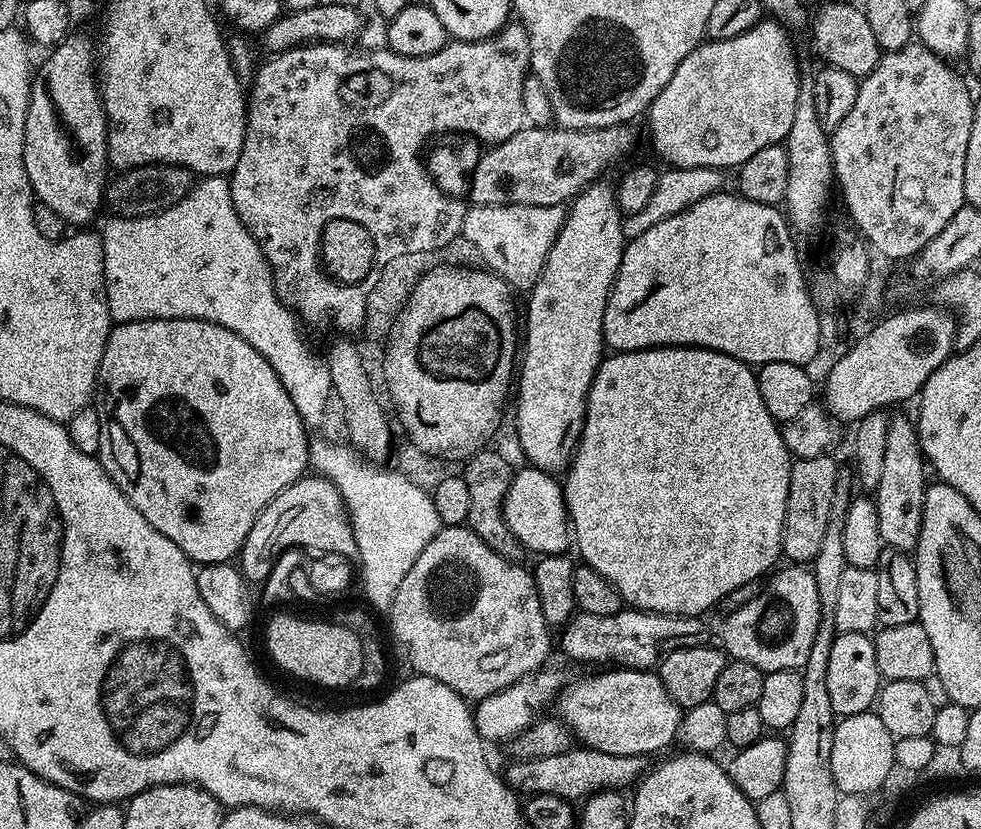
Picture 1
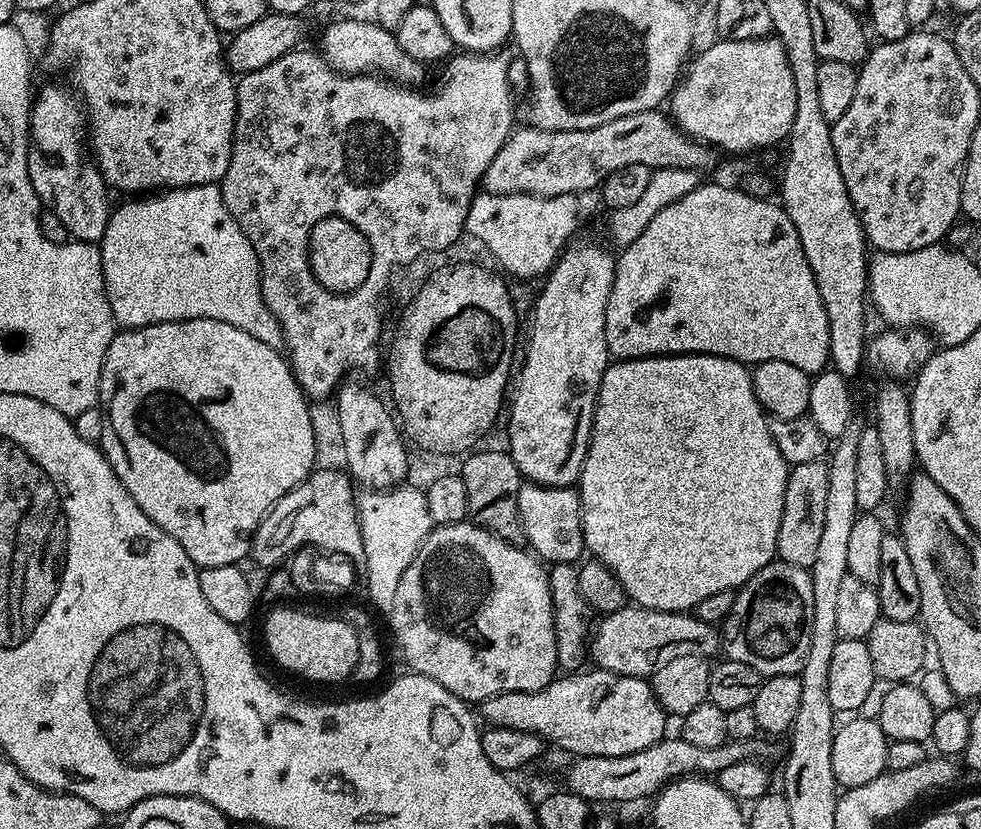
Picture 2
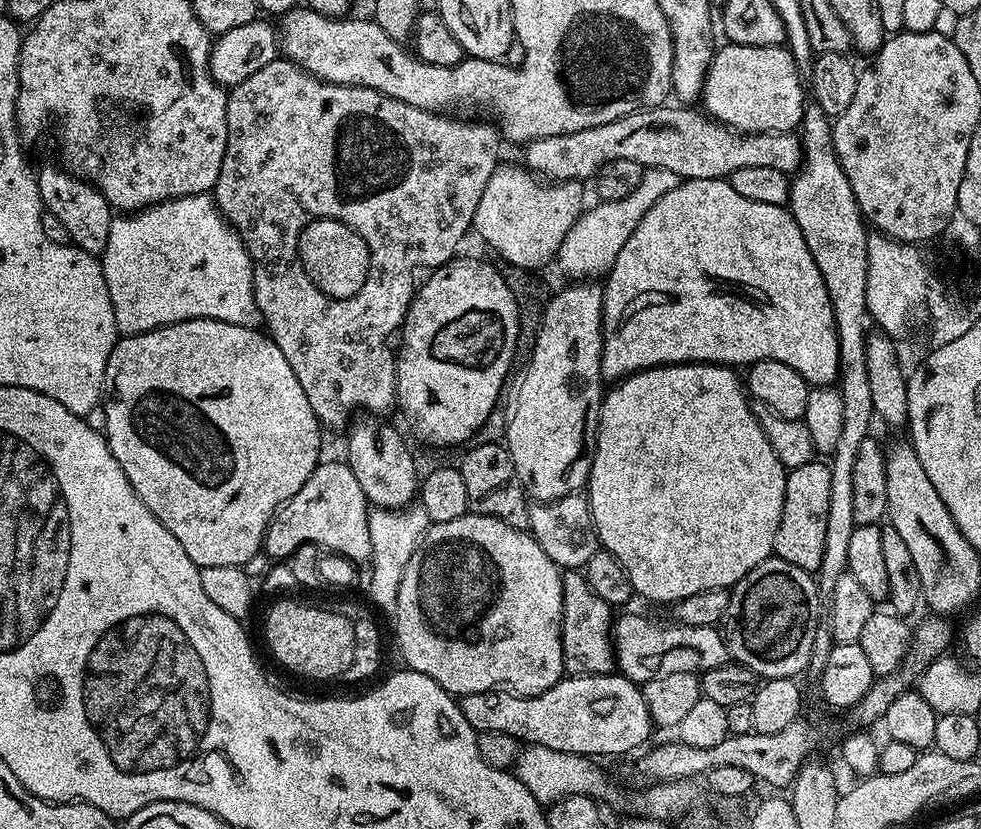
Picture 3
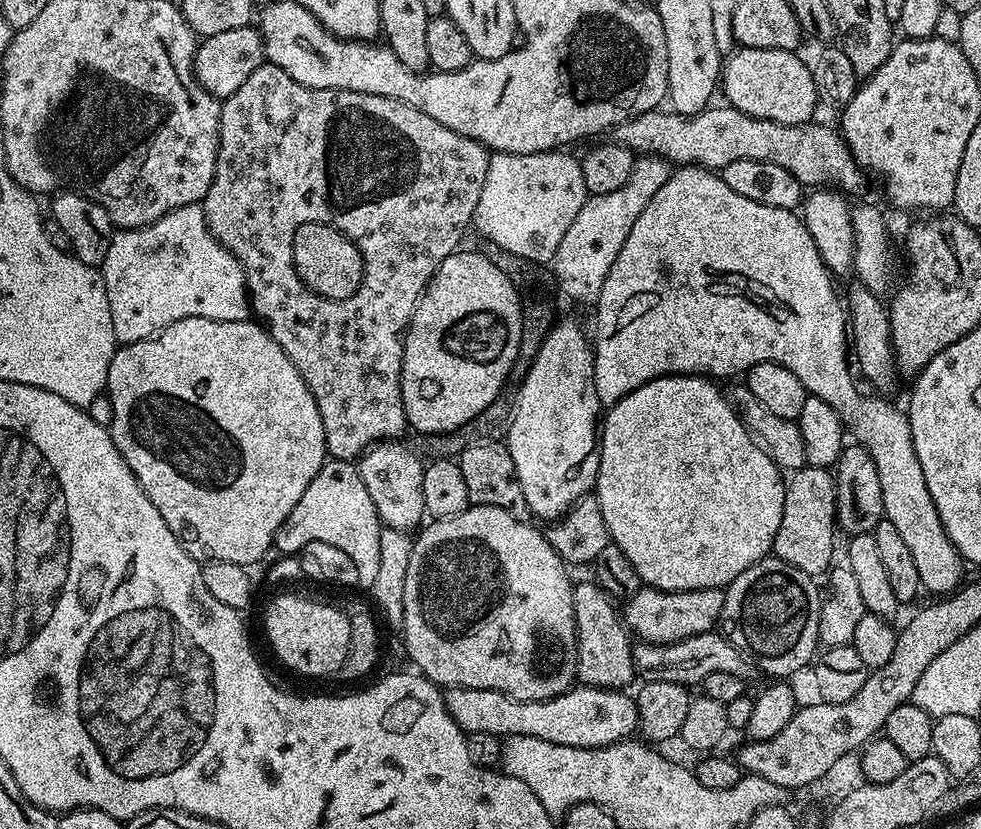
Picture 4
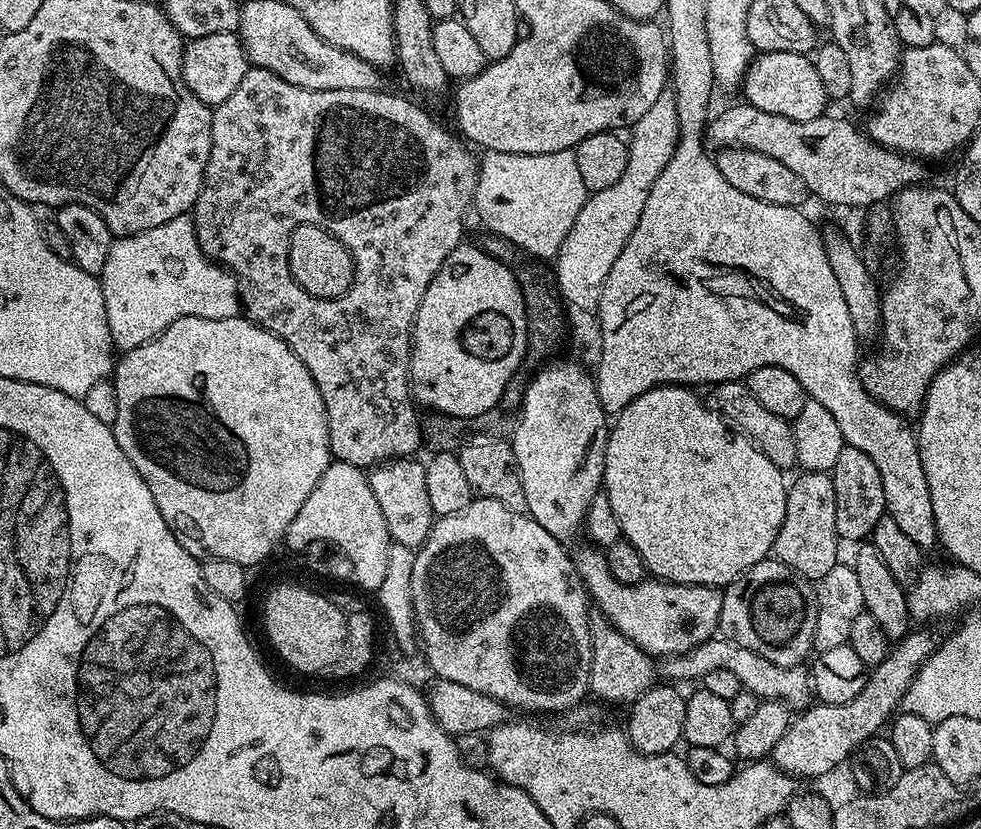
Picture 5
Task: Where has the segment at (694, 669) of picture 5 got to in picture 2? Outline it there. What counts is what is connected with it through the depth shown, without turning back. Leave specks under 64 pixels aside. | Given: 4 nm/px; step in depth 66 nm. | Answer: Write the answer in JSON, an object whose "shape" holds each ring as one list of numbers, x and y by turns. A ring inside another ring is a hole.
{"shape":[[639,606,601,615,590,632,590,660,597,669,623,676,650,678,673,658,712,658,722,648,722,636,713,625,686,612,650,612]]}

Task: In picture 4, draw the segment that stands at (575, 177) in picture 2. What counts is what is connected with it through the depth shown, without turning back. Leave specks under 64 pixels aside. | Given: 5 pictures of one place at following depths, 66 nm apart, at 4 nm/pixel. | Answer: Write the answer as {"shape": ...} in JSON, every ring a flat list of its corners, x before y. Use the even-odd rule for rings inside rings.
{"shape":[[709,106,699,112,697,116,679,116,671,110,647,112,641,116,635,116,632,120,627,120,624,124,617,124,614,129,615,139,625,148,631,148,633,153,659,156,672,166,695,166,719,170,730,166,730,162,742,162,743,160,766,162,774,166,782,166,782,170,794,174,794,178,801,186,827,186,833,190,839,189,844,194,863,190,865,173,856,163,844,137,835,127,827,128,824,124,816,124,817,122,779,124,742,114,731,106,716,107]]}

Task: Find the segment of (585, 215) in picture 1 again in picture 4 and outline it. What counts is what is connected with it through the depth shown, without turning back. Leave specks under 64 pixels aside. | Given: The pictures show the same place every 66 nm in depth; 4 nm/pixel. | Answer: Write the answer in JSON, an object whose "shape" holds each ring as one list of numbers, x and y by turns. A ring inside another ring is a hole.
{"shape":[[557,319,546,334,538,354,532,360,530,374,515,393,516,413,508,428,506,443,510,458,514,458,514,470,526,494,533,517,541,516,544,522,558,520,566,515,584,496,596,487,596,475,600,465,600,427,602,405,594,386,593,345,584,337,576,320]]}

